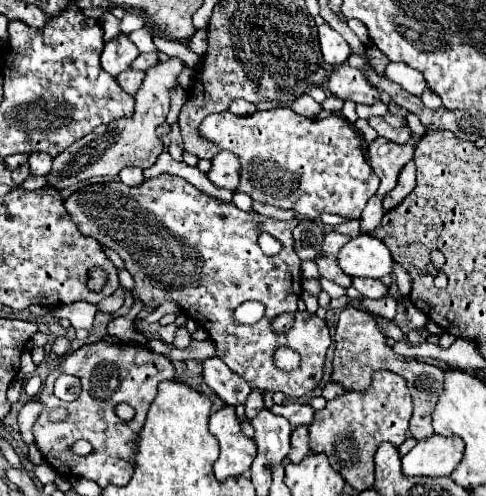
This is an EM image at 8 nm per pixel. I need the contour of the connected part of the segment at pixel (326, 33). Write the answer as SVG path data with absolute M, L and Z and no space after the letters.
M321 24L317 28L317 34L319 34L319 42L321 42L321 54L327 64L337 66L349 58L351 48L343 40L343 36L337 34L329 24Z

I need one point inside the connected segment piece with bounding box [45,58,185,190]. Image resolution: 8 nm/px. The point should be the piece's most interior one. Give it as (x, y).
(133, 141)

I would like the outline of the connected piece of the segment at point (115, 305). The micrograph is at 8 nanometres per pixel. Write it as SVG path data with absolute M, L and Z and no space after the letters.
M119 286L109 298L105 298L105 300L99 304L99 310L101 310L101 312L107 312L107 314L113 314L113 312L117 312L121 306L123 306L123 288Z

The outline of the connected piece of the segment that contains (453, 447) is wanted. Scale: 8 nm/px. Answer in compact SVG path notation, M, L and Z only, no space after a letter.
M429 436L415 444L403 458L405 476L449 476L463 458L465 444L459 436Z

